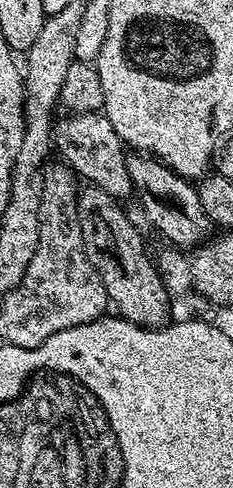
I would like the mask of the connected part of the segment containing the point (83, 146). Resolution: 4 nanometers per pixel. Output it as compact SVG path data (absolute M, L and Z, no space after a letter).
M99 111L77 112L65 115L65 120L57 119L54 124L54 148L57 153L68 156L67 163L77 177L84 176L89 185L106 190L114 199L127 201L133 195L134 185L128 173L129 157L124 156L126 146L118 138L108 117Z

